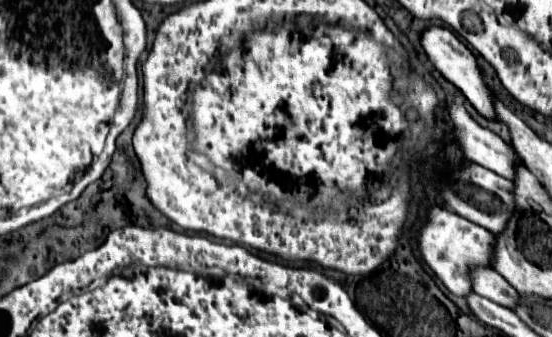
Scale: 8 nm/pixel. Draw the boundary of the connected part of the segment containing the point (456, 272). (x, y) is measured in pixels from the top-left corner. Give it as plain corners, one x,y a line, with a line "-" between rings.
433,206
427,210
427,220
419,230
417,246
423,262
435,272
445,288
457,296
465,296
467,292
471,292
471,284
467,284
467,268
477,262
489,264
487,256
491,254
491,232
457,216
447,208

